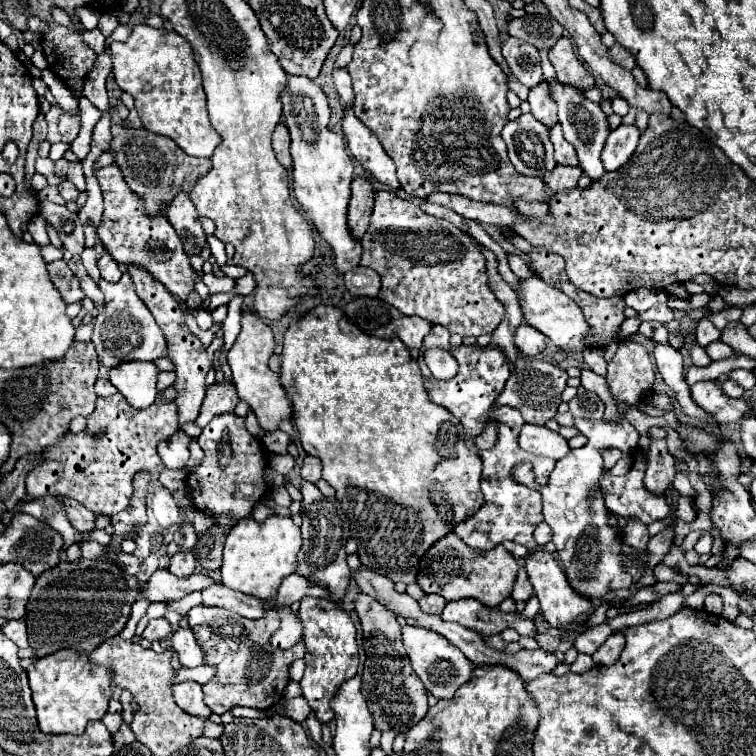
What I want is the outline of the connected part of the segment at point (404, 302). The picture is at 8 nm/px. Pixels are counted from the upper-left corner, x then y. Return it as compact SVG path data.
M380 190L376 192L372 220L362 238L362 246L364 246L364 254L360 264L380 274L382 278L380 298L384 298L388 304L392 304L400 312L408 316L426 318L428 322L434 322L434 324L442 324L454 334L476 336L476 338L482 334L492 334L502 322L506 310L504 310L504 304L490 290L486 258L480 250L480 244L472 236L468 236L468 232L454 226L452 222L426 214L416 204L400 198L394 192Z

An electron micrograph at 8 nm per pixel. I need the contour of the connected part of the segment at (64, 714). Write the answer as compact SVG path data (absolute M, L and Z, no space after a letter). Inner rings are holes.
M58 650L56 654L34 660L26 672L38 726L44 734L82 734L90 720L100 720L108 712L108 700L112 698L112 672L104 666L90 664L86 654L76 650Z

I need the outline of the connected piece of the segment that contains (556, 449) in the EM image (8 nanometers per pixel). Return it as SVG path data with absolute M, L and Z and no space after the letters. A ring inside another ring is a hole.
M534 424L522 426L520 446L530 454L548 456L552 460L560 460L570 452L570 446L558 432L552 432L546 426L534 426Z

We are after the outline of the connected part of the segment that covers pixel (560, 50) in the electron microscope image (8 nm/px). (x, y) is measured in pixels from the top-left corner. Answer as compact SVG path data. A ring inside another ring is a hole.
M562 36L552 50L548 50L548 60L552 62L558 82L566 86L576 86L578 90L590 90L594 86L594 76L584 68L580 58L574 52L572 40Z

